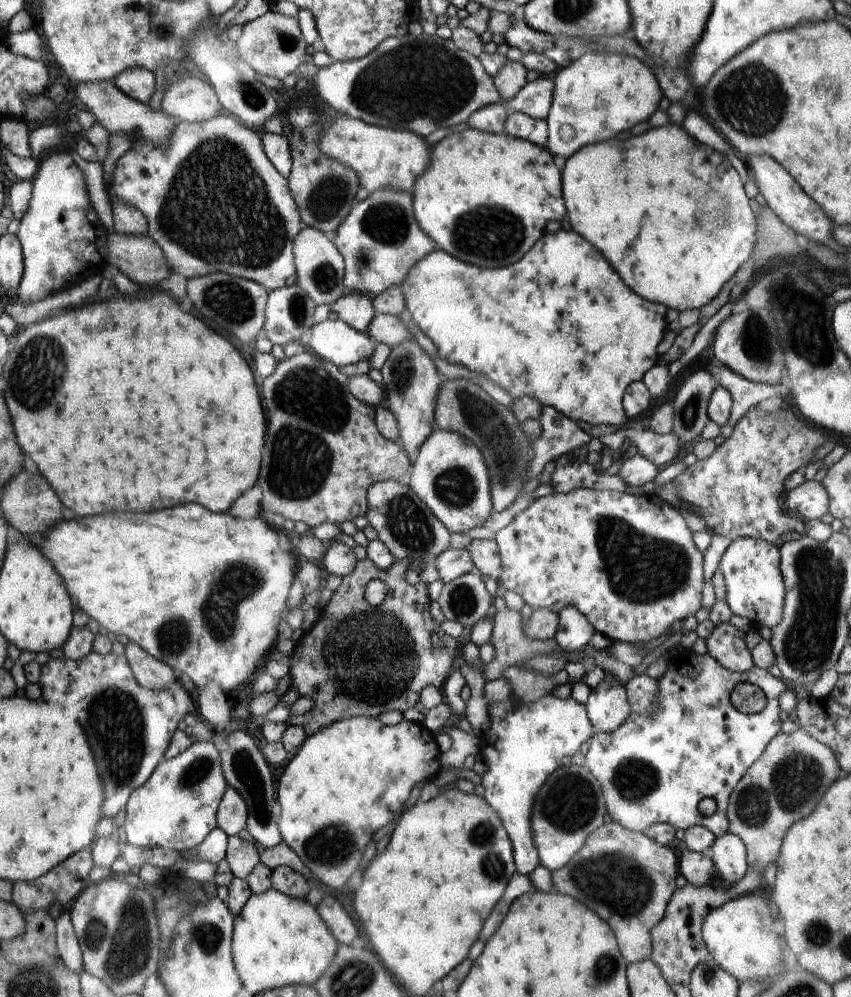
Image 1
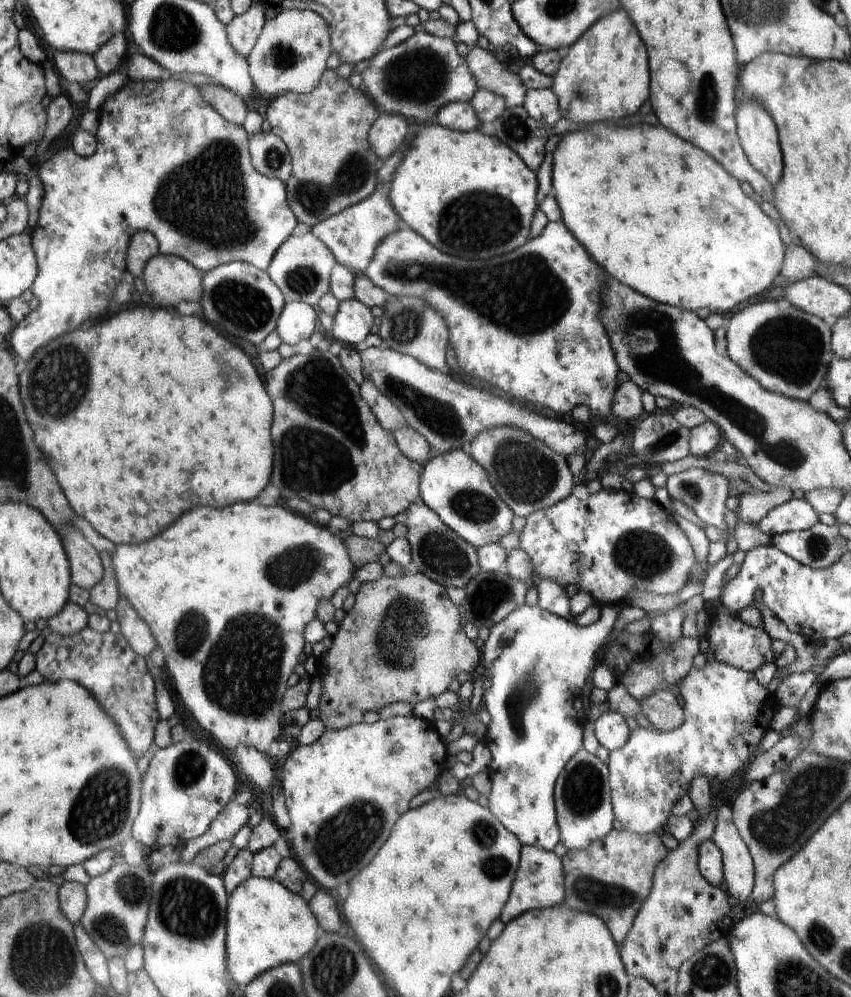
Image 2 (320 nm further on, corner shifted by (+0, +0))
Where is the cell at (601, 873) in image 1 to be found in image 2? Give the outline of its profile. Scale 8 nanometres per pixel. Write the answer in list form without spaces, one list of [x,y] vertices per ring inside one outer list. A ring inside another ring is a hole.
[[[612,829],[605,837],[582,850],[568,850],[561,858],[565,880],[565,902],[572,910],[590,913],[604,921],[614,942],[621,945],[631,929],[634,917],[650,892],[654,869],[669,850],[660,840],[658,832],[639,835],[628,830]]]

